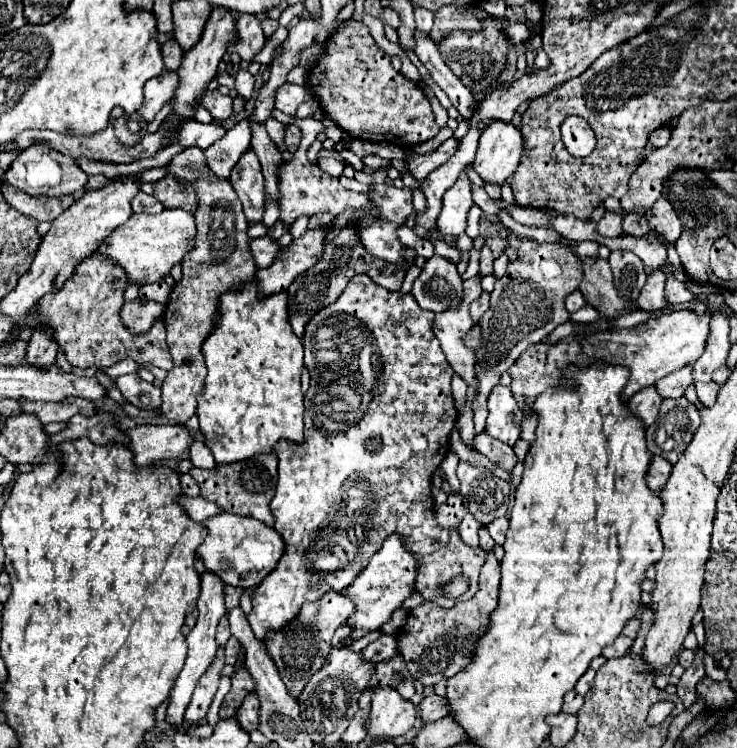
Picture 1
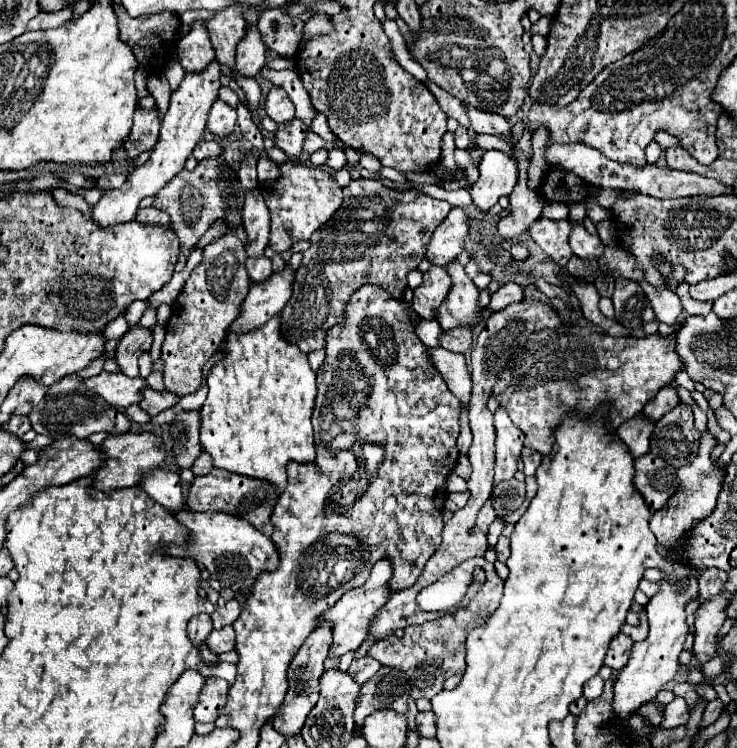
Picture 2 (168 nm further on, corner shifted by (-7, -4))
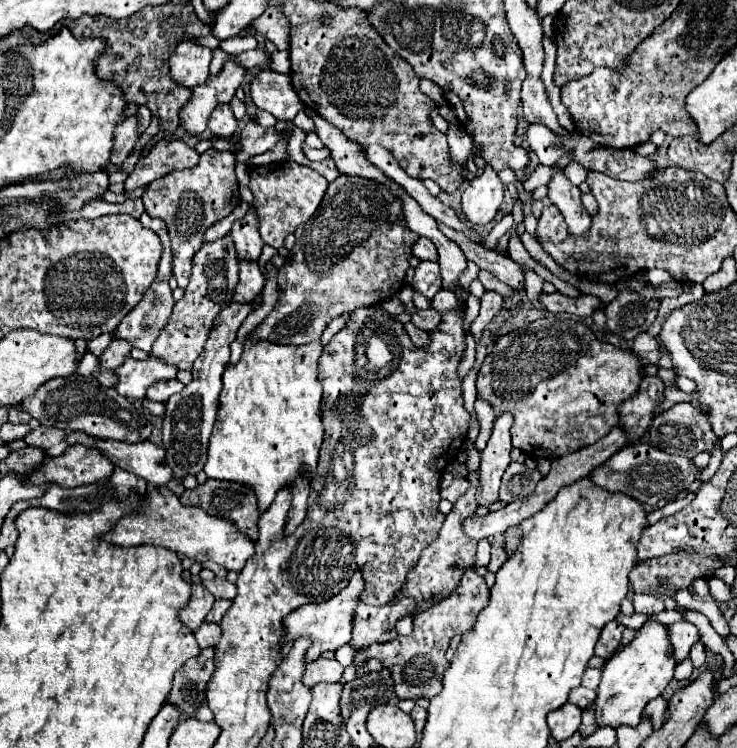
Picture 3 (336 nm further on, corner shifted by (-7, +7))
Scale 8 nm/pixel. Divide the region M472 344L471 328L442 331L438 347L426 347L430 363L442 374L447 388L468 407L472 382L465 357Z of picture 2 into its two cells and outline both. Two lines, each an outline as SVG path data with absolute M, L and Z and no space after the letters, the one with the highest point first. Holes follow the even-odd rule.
M459 328L454 330L442 331L439 335L439 346L452 353L469 354L472 344L471 328Z
M426 347L430 363L442 374L447 388L468 407L472 382L466 363L466 354L452 353L443 347Z

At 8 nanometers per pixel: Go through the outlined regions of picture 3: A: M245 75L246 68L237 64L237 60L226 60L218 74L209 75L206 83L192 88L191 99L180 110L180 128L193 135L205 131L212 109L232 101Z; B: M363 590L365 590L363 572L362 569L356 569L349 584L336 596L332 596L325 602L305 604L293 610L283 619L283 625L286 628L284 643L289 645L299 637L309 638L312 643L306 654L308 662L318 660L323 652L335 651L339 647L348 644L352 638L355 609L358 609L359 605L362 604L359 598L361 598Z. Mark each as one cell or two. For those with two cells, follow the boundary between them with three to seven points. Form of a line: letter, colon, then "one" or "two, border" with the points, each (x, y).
A: one
B: one

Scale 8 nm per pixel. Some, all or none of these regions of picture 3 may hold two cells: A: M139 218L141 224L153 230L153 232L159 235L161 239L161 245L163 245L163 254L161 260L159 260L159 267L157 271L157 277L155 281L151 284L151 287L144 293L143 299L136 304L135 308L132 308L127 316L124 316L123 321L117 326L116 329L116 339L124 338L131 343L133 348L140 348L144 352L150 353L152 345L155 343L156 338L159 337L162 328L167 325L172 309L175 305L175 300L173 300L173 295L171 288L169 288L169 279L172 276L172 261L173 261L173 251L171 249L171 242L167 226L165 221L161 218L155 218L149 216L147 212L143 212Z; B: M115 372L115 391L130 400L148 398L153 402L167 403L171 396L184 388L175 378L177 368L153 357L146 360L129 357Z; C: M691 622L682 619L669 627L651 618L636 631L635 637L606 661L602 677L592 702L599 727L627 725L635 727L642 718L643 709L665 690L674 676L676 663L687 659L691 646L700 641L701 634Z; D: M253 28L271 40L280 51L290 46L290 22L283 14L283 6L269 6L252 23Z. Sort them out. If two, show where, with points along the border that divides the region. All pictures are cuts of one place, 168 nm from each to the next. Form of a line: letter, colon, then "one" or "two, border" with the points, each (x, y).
A: one
B: two, border (175, 379), (162, 379), (153, 383), (146, 390), (146, 397)
C: two, border (669, 626), (669, 639), (672, 643), (676, 662)
D: one

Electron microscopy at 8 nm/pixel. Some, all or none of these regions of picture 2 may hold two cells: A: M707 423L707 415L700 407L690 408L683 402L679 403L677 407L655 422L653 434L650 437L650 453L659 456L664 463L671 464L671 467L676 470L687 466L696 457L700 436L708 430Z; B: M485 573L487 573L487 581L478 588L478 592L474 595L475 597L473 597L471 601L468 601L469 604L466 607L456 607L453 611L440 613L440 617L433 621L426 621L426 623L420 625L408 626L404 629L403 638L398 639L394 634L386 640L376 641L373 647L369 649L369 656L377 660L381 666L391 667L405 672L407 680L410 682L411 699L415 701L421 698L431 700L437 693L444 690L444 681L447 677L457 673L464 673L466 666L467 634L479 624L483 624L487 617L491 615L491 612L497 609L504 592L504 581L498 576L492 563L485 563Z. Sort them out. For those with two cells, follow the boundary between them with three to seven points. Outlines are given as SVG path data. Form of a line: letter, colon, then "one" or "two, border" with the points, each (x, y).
A: two, border (691, 408), (693, 424), (700, 435)
B: one

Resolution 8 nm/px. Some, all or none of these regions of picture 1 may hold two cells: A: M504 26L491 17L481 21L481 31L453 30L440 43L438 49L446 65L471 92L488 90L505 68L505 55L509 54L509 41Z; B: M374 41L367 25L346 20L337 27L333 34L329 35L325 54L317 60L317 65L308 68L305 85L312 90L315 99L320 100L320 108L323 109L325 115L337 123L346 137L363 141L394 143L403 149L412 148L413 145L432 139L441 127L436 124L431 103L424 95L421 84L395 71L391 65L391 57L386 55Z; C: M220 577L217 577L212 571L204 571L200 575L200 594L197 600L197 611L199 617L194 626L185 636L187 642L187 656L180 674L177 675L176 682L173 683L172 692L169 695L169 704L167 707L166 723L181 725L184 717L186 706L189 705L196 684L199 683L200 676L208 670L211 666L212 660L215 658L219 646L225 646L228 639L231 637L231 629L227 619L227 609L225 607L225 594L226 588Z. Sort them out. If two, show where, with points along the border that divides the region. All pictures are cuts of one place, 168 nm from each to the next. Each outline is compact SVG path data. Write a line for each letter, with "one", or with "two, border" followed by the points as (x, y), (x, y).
A: one
B: one
C: two, border (226, 616), (224, 615), (215, 626), (214, 640), (219, 645)

